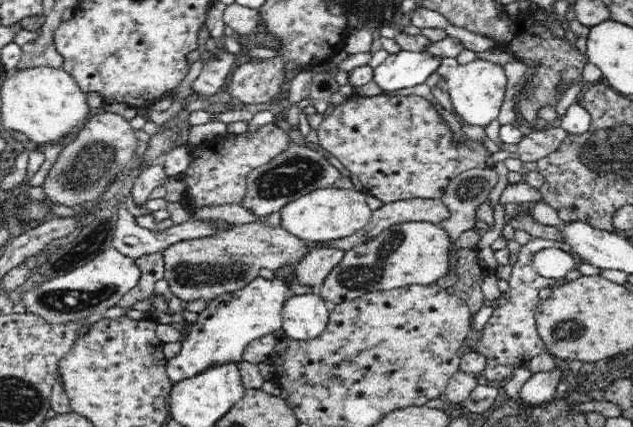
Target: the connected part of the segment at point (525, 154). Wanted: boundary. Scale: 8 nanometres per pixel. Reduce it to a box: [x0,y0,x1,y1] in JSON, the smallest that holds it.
[518,124,569,163]

